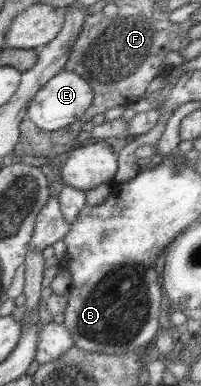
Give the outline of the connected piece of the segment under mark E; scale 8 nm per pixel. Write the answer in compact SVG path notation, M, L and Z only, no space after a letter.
M61 69L33 94L33 98L27 104L26 119L39 130L53 132L80 119L91 105L91 99L93 99L91 86L78 73Z

